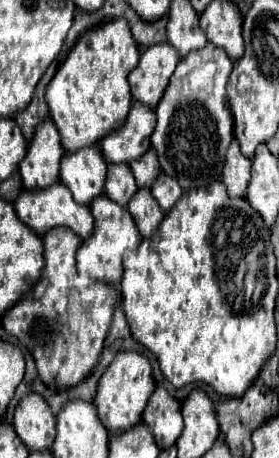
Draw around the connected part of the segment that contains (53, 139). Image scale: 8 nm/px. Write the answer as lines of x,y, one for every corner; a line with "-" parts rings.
51,120
37,126
27,148
27,156
19,164
19,174
25,190
39,190
59,182
59,164
65,150
59,140
59,130

